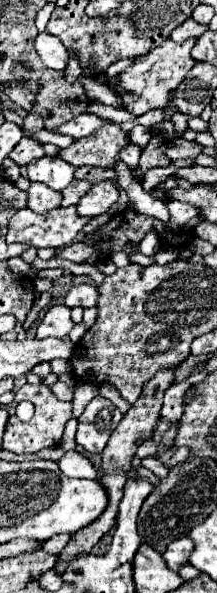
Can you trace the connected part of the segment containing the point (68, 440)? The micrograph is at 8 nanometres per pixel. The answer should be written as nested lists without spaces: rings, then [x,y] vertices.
[[[72,418],[69,423],[66,424],[63,437],[60,442],[60,446],[64,451],[74,450],[77,443],[75,435],[77,431],[78,423],[76,418]]]

